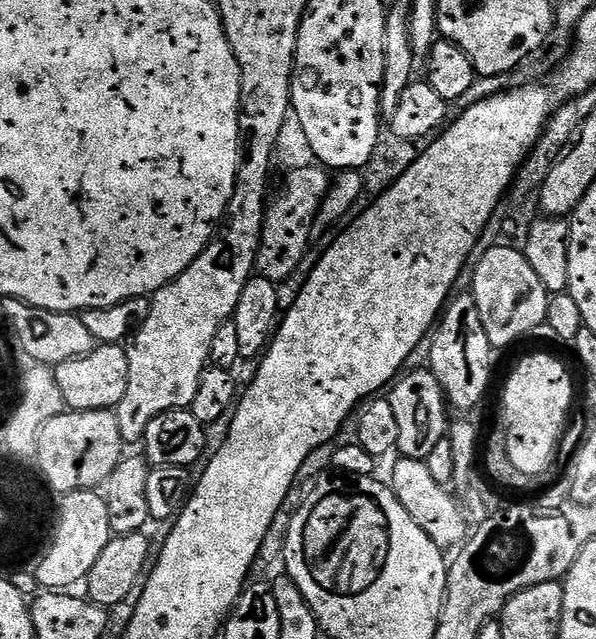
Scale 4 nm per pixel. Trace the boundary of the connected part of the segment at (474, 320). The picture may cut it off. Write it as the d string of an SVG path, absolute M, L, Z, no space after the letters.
M470 294L456 295L441 313L441 319L434 329L433 350L429 361L429 370L443 387L446 399L452 409L460 413L470 413L470 408L475 408L483 400L487 387L491 384L491 352L493 345L489 342L489 334L485 334L485 326L481 322L481 310L477 310L475 297Z

